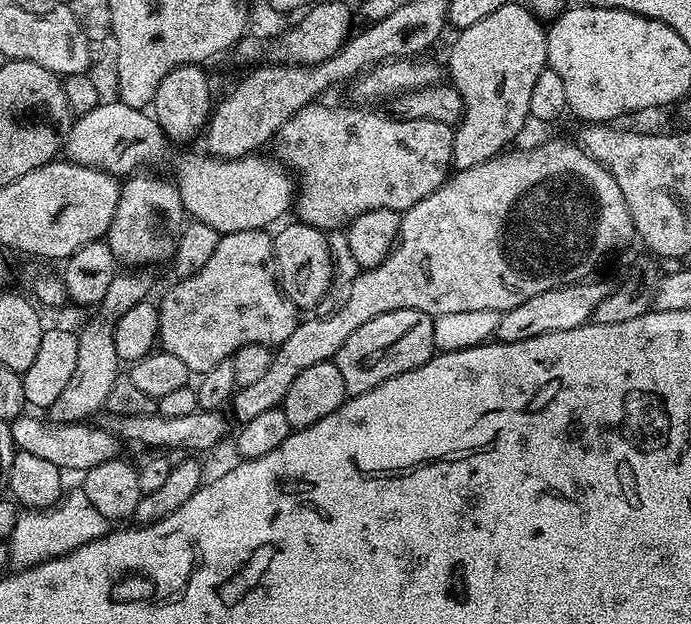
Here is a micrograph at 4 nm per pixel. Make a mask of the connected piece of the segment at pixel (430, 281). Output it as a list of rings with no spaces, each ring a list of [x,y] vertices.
[[[571,139],[548,140],[545,144],[536,144],[533,148],[526,149],[525,152],[512,151],[505,150],[486,162],[478,162],[478,166],[470,166],[470,170],[453,171],[444,181],[444,185],[438,190],[434,190],[434,194],[430,194],[426,198],[422,198],[422,202],[410,206],[408,211],[400,217],[400,237],[396,240],[392,251],[385,256],[383,262],[375,264],[373,268],[363,269],[350,281],[347,285],[348,293],[345,294],[340,308],[334,309],[329,316],[316,316],[313,320],[301,319],[297,323],[294,334],[290,334],[290,338],[286,338],[286,342],[282,342],[273,351],[270,370],[266,370],[266,375],[251,386],[236,389],[230,401],[230,409],[232,408],[233,414],[236,415],[235,423],[237,425],[245,424],[250,422],[250,418],[262,414],[265,410],[281,407],[286,398],[286,390],[290,390],[294,378],[298,378],[298,374],[302,374],[302,370],[306,370],[318,362],[332,360],[336,351],[342,346],[342,342],[346,342],[346,338],[350,338],[350,334],[354,334],[354,330],[358,330],[358,326],[370,322],[370,318],[378,318],[378,314],[386,314],[390,310],[406,310],[407,308],[425,312],[433,318],[442,314],[462,314],[462,310],[494,310],[499,314],[514,306],[522,306],[522,302],[526,302],[526,298],[534,298],[534,294],[542,294],[551,288],[560,288],[563,284],[578,284],[587,281],[591,277],[588,275],[611,252],[626,247],[631,240],[634,240],[632,215],[626,206],[626,198],[622,198],[622,190],[618,190],[618,182],[614,182],[610,173],[597,160],[590,158],[590,154],[582,151]]]

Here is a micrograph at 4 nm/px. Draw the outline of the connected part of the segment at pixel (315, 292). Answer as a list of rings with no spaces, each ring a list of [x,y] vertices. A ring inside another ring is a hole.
[[[299,222],[285,223],[280,233],[272,236],[272,263],[276,283],[284,297],[298,310],[312,308],[334,284],[334,261],[327,235],[321,229]]]

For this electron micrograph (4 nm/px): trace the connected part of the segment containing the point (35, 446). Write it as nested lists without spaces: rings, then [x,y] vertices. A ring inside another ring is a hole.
[[[21,414],[11,421],[12,442],[19,451],[34,454],[46,462],[54,462],[65,473],[89,472],[94,466],[102,466],[102,462],[110,462],[121,455],[120,437],[109,432],[107,427],[90,428],[86,422],[57,422],[51,418],[39,420],[36,416]]]

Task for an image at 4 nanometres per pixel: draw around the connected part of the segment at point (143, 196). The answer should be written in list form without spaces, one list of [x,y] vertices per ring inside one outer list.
[[[148,170],[133,174],[120,185],[118,210],[114,210],[114,222],[106,243],[117,262],[124,266],[152,266],[171,261],[176,253],[180,231],[186,223],[186,213],[182,206],[180,189],[171,179],[151,176]]]

